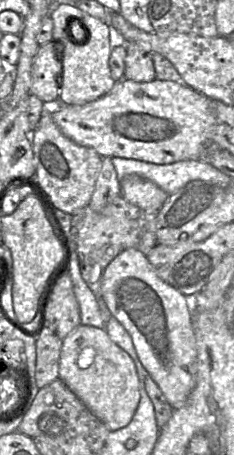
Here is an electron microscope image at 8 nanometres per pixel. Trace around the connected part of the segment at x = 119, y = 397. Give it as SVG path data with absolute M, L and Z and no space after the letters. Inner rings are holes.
M78 325L65 338L59 360L59 379L83 402L83 404L108 428L116 431L132 420L140 400L139 380L132 358L115 344L105 329Z

